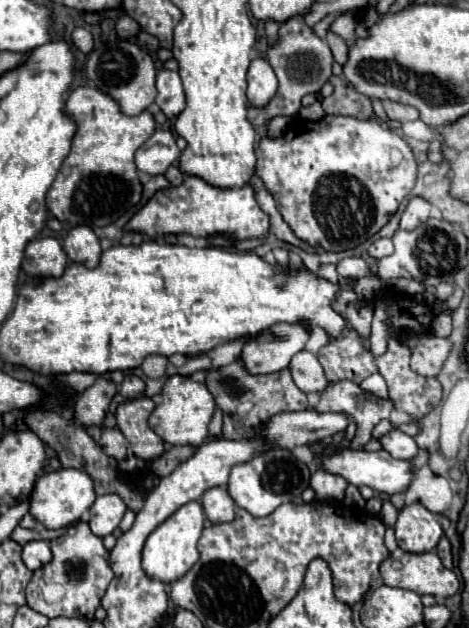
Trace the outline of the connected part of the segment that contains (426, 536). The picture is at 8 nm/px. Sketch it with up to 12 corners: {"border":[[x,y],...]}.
{"border":[[419,501],[395,523],[397,545],[409,553],[433,551],[443,529]]}

